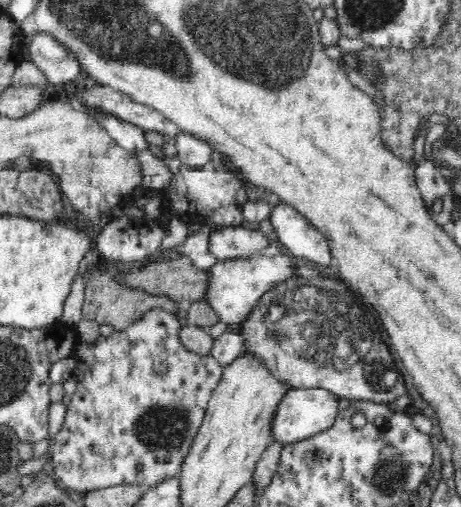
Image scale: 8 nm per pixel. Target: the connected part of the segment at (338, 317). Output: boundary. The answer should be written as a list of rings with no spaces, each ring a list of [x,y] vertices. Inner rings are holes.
[[[295,276],[289,279],[285,283],[279,283],[279,286],[275,287],[271,291],[267,291],[266,295],[263,295],[261,303],[251,313],[249,317],[241,323],[241,335],[245,340],[245,350],[257,354],[259,358],[263,358],[263,362],[269,366],[271,373],[275,374],[277,378],[285,380],[285,382],[291,384],[291,388],[323,388],[329,390],[337,395],[340,399],[346,399],[349,401],[361,401],[361,402],[374,402],[377,404],[393,403],[395,399],[408,395],[407,387],[405,387],[405,381],[403,376],[397,369],[397,361],[395,362],[395,356],[390,353],[389,347],[383,341],[381,336],[381,323],[377,323],[377,313],[373,313],[365,307],[367,300],[364,300],[361,295],[355,291],[349,289],[349,285],[343,285],[343,283],[337,283],[337,281],[331,281],[331,279],[307,279],[307,277]]]

